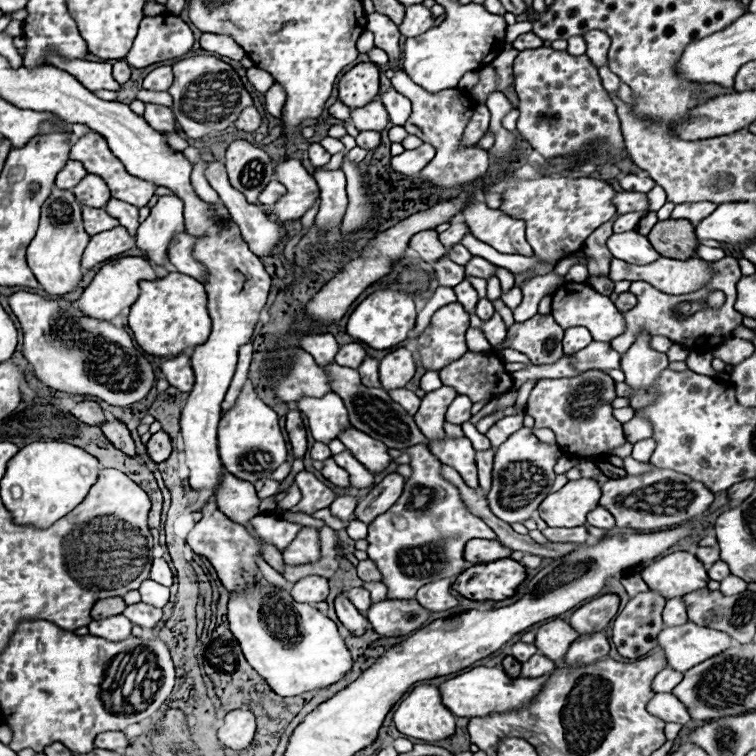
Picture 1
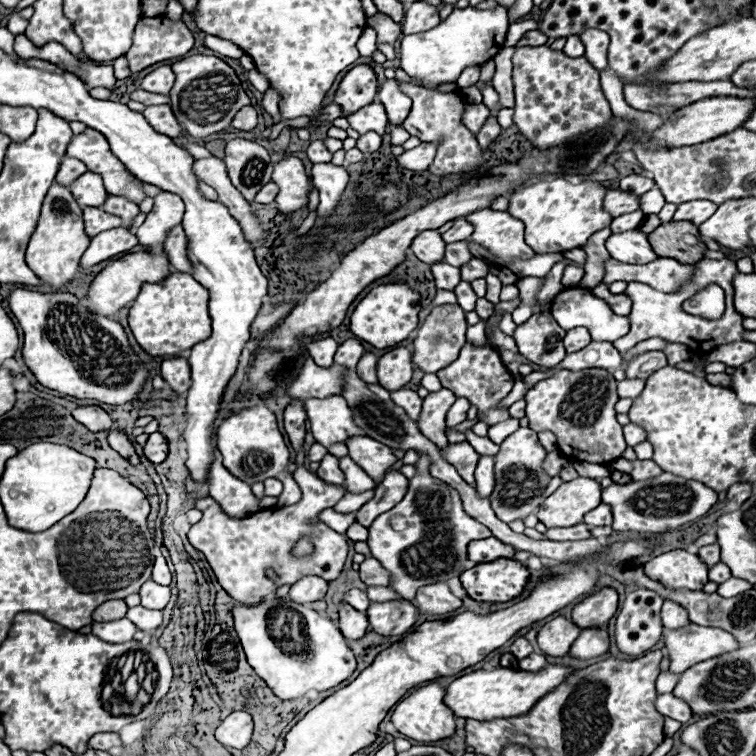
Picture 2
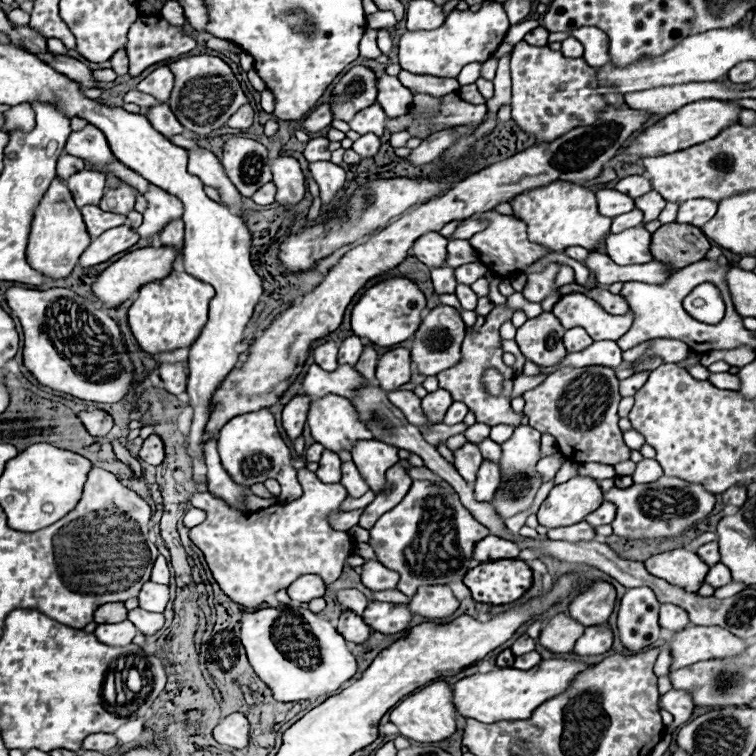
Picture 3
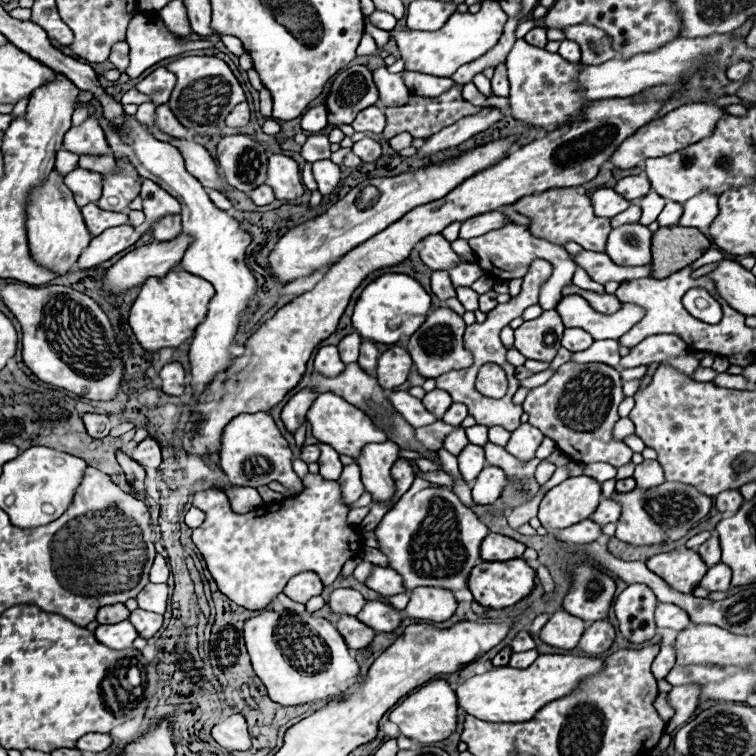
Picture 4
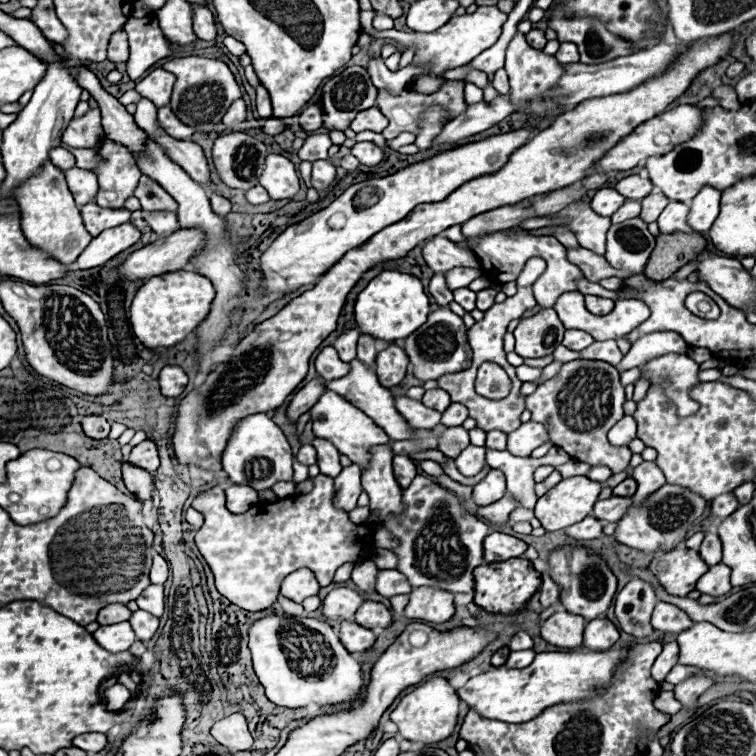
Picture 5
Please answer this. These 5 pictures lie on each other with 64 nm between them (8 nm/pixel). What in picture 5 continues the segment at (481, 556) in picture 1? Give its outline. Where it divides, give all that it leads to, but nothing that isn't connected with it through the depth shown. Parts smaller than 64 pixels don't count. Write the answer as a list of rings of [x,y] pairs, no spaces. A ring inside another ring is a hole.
[[[492,532],[484,538],[484,560],[504,562],[506,558],[518,558],[526,552],[528,544],[502,532]]]

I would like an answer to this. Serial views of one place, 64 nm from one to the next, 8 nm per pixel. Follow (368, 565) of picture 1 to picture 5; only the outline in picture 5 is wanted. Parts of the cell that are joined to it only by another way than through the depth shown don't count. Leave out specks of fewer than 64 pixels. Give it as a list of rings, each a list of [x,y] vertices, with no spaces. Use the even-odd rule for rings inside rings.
[[[380,570],[376,576],[376,592],[384,598],[392,598],[398,594],[408,594],[412,588],[404,574],[398,570]]]

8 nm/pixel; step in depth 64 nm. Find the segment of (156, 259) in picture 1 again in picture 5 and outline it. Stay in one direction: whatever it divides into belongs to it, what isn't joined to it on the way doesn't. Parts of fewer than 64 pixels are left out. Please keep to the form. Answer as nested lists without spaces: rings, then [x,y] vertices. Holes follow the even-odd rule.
[[[142,176],[134,194],[144,212],[176,212],[178,210],[178,202],[174,202],[174,198],[170,198],[170,194],[166,194],[158,182],[154,182],[152,178]]]

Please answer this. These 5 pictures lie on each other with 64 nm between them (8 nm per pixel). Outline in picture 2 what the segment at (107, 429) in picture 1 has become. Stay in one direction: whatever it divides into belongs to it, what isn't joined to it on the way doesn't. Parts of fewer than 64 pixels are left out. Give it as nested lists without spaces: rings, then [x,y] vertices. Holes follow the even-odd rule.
[[[108,430],[108,444],[114,450],[118,450],[124,458],[130,458],[130,462],[134,466],[138,466],[138,456],[134,452],[134,444],[132,444],[132,440],[122,430]]]

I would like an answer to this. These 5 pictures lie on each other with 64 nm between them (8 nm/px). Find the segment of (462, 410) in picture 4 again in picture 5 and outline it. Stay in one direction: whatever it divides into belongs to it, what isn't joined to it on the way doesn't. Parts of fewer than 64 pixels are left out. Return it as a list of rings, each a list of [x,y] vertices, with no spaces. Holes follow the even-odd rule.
[[[452,402],[448,410],[442,414],[442,424],[444,426],[462,426],[462,422],[468,418],[468,410],[464,404]]]

